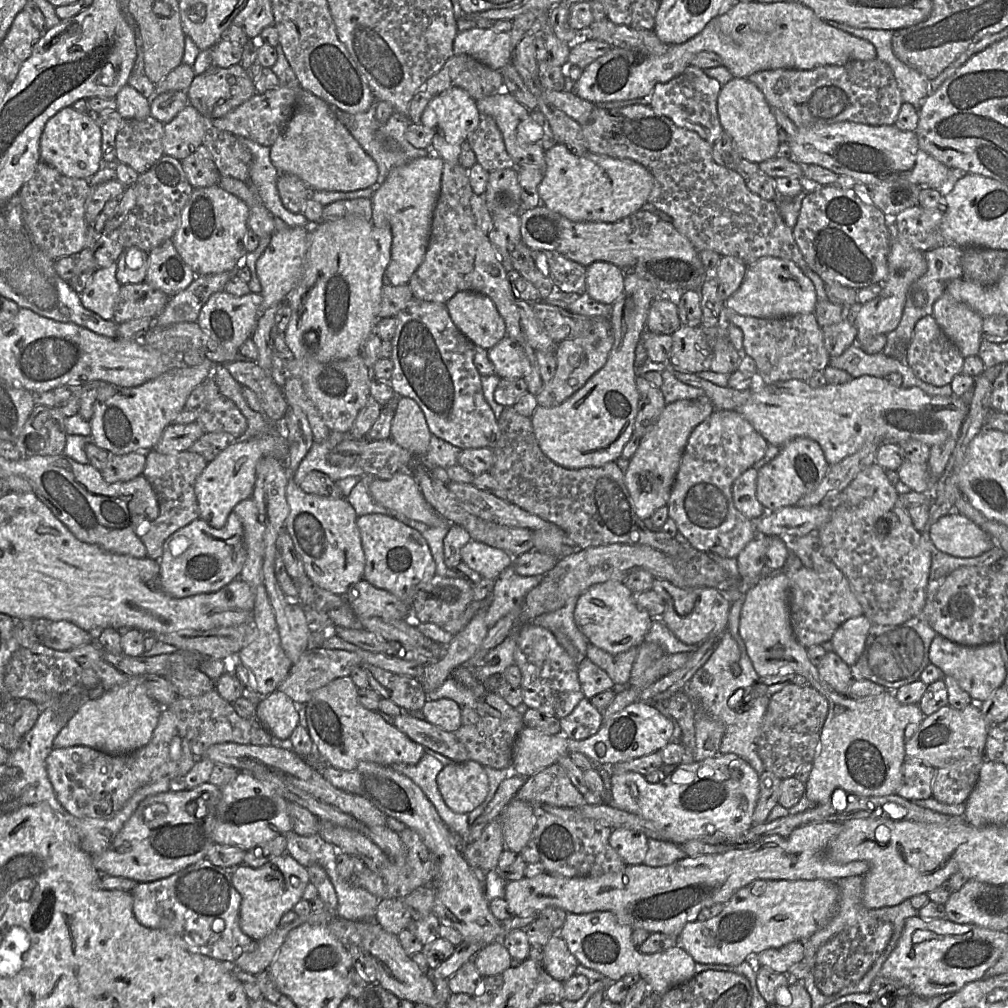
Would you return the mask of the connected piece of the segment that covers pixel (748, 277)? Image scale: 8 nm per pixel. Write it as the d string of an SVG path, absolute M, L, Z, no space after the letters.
M763 257L747 266L740 288L725 301L727 311L758 318L814 313L817 295L813 282L791 260Z

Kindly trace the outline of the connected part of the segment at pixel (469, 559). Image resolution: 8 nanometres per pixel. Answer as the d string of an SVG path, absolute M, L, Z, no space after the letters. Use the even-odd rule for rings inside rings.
M473 540L462 547L460 554L461 560L485 579L495 580L513 563L513 557L505 551Z

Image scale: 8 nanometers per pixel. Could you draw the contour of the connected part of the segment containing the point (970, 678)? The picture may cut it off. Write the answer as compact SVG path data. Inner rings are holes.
M936 636L929 647L930 663L940 668L945 676L952 676L976 703L987 700L1006 678L1007 668L997 642L982 646L962 646L942 636Z

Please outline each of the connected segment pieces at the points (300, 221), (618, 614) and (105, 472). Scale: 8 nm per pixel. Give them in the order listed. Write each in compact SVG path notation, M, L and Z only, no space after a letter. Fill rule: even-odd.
M238 137L240 142L243 143L252 155L251 167L249 170L249 182L252 184L258 193L262 203L274 215L284 221L288 227L306 227L310 231L310 227L315 224L310 224L307 218L302 213L290 212L282 203L278 190L276 187L279 172L273 165L270 159L270 147L261 145L253 140L245 137Z
M609 580L594 584L576 602L574 621L588 642L610 654L619 654L639 646L651 627L653 618L640 608L635 595L622 583Z
M131 452L123 455L110 453L104 468L100 470L107 483L125 482L143 473L146 463L146 452Z

